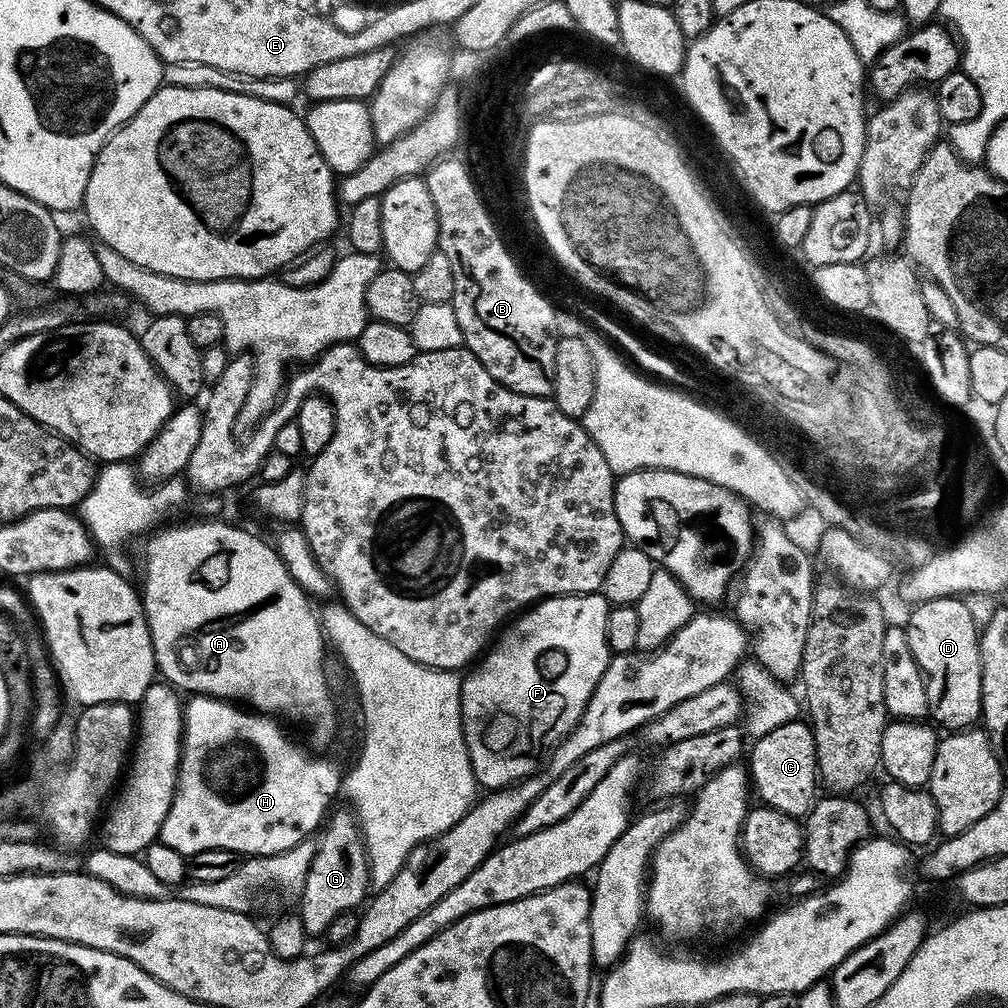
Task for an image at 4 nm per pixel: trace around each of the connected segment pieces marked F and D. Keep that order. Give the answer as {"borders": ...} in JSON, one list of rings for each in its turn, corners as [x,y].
{"borders":[[[[589,594],[587,596],[550,596],[547,600],[539,601],[531,605],[527,610],[521,611],[519,615],[499,633],[499,636],[501,635],[500,641],[498,641],[498,636],[495,643],[483,653],[482,659],[471,669],[471,672],[473,671],[472,676],[467,677],[465,675],[463,677],[460,706],[464,718],[464,741],[466,742],[466,750],[472,755],[474,778],[478,781],[481,789],[495,790],[498,788],[509,788],[515,781],[525,780],[529,774],[537,771],[538,763],[536,764],[536,756],[542,755],[541,757],[543,757],[546,750],[553,747],[554,742],[565,740],[568,734],[574,730],[578,717],[584,713],[585,703],[592,693],[592,685],[600,681],[602,674],[606,674],[606,666],[610,659],[610,649],[608,647],[608,639],[606,638],[606,622],[608,621],[609,607],[608,600],[602,594]]],[[[955,596],[927,600],[911,609],[912,617],[906,622],[910,651],[925,678],[928,716],[941,729],[948,728],[944,730],[973,727],[982,716],[980,632],[971,610],[964,602]]]]}

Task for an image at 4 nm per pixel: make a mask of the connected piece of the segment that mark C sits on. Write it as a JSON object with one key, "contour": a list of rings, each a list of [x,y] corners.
{"contour":[[[803,719],[786,722],[771,730],[770,734],[758,737],[750,748],[746,767],[750,773],[750,784],[760,795],[761,805],[778,810],[787,816],[803,818],[818,799],[818,769],[816,767],[816,743],[811,723]]]}

